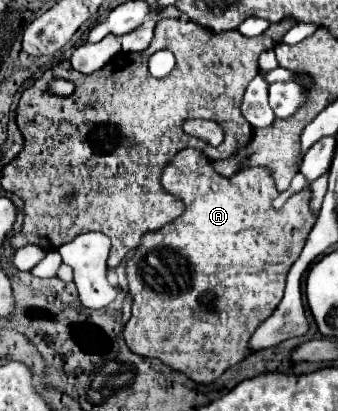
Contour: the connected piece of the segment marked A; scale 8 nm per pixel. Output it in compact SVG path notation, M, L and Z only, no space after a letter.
M186 148L170 160L162 174L162 186L184 200L186 212L164 228L146 234L128 260L132 316L124 328L124 342L134 354L160 358L166 366L184 372L194 382L212 384L252 352L248 346L250 336L280 304L286 274L294 262L290 256L300 254L308 232L316 224L316 214L310 208L312 190L296 192L276 210L272 202L280 192L274 188L268 168L240 168L234 176L226 178L196 148Z

